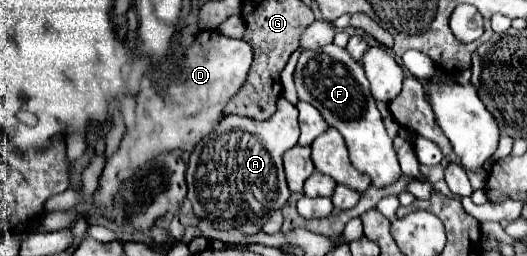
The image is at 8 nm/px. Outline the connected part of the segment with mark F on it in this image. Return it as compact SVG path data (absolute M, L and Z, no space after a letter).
M328 44L322 50L302 52L294 70L294 82L298 98L316 106L328 126L336 128L344 136L352 164L368 174L376 188L390 186L402 176L392 138L382 124L382 116L370 94L364 68L354 58L350 58L346 50Z

